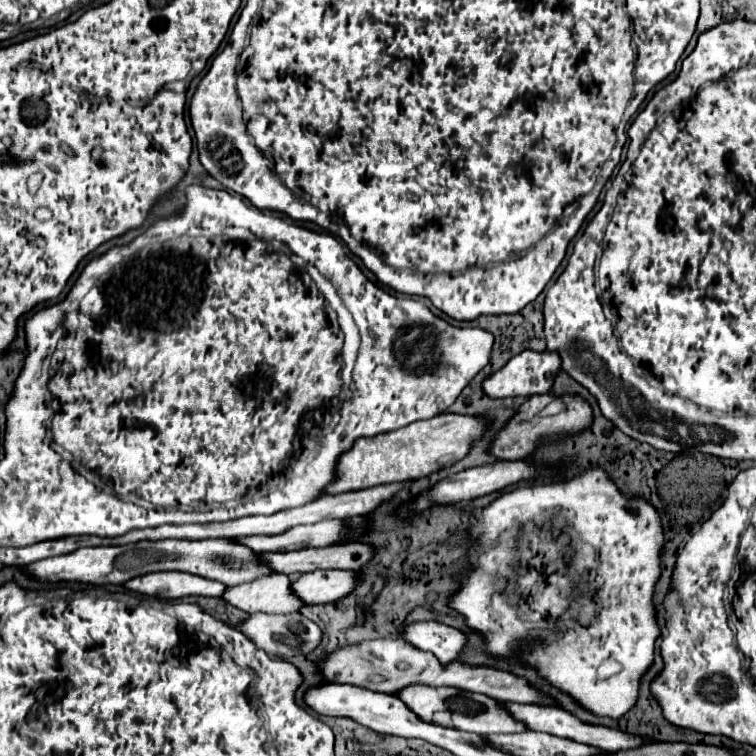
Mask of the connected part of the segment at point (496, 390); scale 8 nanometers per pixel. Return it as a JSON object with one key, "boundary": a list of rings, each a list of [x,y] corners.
{"boundary":[[[525,350],[513,356],[501,370],[493,372],[489,378],[483,380],[483,392],[489,398],[513,398],[513,396],[533,396],[533,394],[547,394],[553,384],[553,376],[561,370],[559,356],[553,352],[533,352]]]}

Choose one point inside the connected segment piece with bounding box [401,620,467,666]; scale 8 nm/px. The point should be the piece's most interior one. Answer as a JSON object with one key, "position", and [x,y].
{"position":[445,642]}

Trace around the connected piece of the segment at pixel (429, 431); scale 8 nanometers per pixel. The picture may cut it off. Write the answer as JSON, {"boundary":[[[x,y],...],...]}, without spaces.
{"boundary":[[[439,414],[431,420],[421,420],[409,424],[407,428],[399,428],[395,432],[359,438],[351,450],[343,452],[337,458],[335,478],[321,494],[343,494],[351,490],[363,490],[379,484],[407,482],[429,476],[445,466],[451,466],[467,456],[471,442],[479,438],[485,430],[485,420],[477,416],[461,416],[461,414]]]}

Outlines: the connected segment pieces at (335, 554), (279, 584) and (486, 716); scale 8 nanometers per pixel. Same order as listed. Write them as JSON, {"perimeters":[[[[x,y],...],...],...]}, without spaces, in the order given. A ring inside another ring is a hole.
{"perimeters":[[[[361,542],[351,544],[333,544],[325,548],[303,548],[299,552],[271,552],[259,556],[275,574],[295,576],[313,570],[359,570],[371,558],[371,546]]],[[[251,580],[247,584],[227,586],[221,598],[231,606],[237,606],[239,610],[245,610],[249,614],[251,612],[299,612],[299,608],[303,606],[301,600],[295,600],[295,596],[291,596],[291,580]]],[[[409,684],[401,688],[397,694],[405,702],[405,706],[417,714],[417,718],[437,724],[443,728],[453,728],[453,730],[463,730],[463,732],[473,732],[473,734],[513,734],[513,732],[525,732],[521,724],[511,720],[507,716],[507,710],[493,698],[487,698],[483,694],[473,694],[465,692],[459,688],[449,688],[449,686],[427,686],[427,684]]]]}

